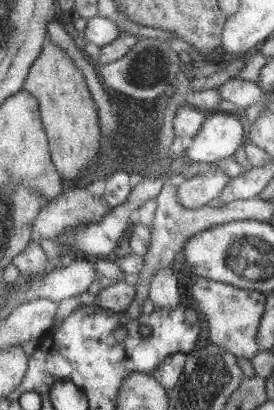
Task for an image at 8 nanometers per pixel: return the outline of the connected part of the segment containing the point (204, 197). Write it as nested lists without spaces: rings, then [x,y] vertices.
[[[222,169],[202,170],[202,172],[186,177],[186,182],[182,182],[177,188],[176,196],[178,202],[188,208],[196,210],[206,206],[210,200],[219,199],[226,185],[231,181],[231,176]]]

